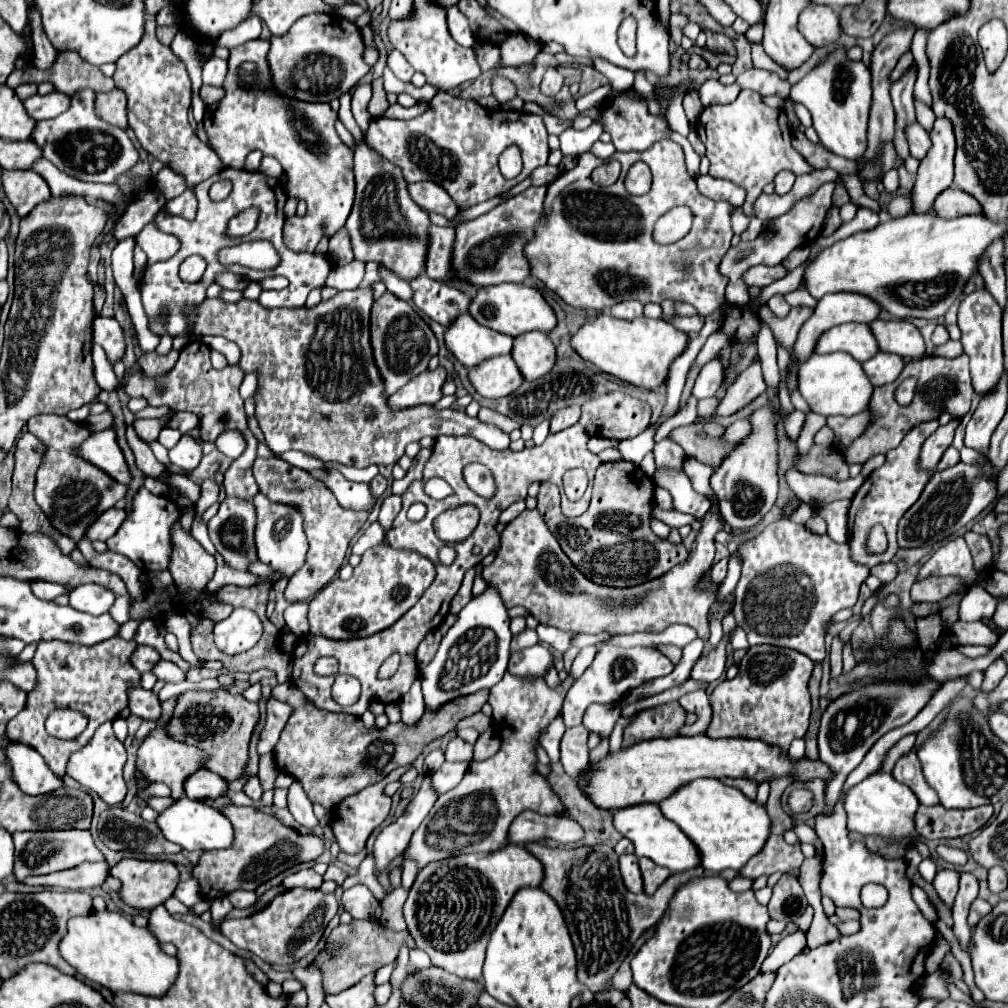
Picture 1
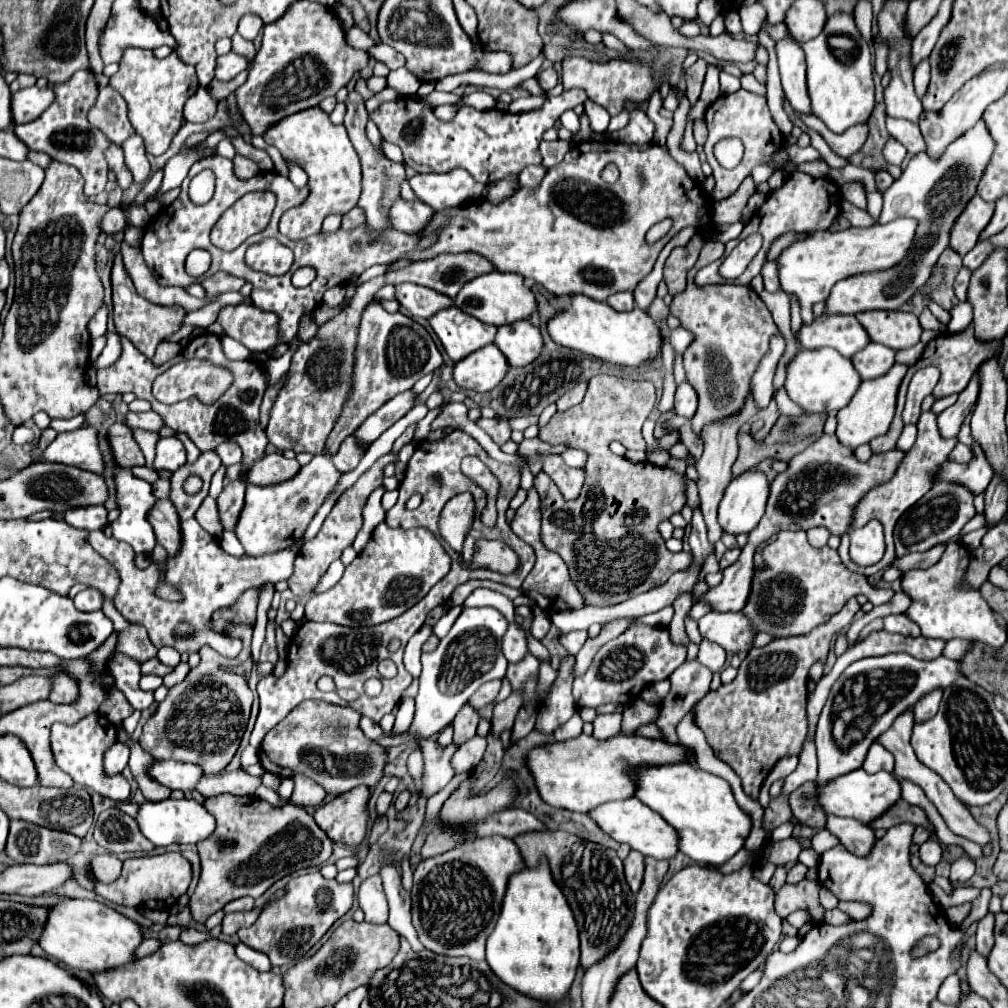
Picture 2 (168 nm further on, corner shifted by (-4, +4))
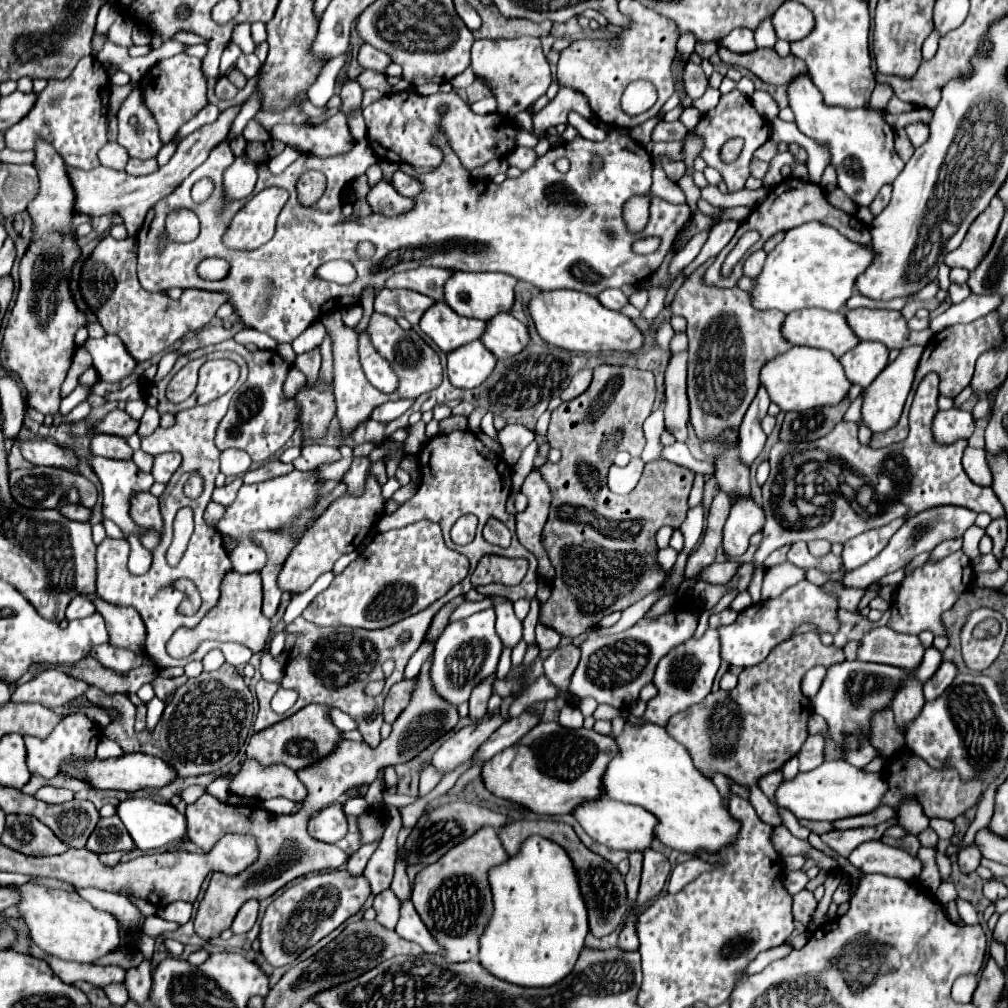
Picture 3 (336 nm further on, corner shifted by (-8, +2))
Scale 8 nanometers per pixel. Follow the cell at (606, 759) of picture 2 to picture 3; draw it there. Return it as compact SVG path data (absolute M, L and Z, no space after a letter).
M542 722L534 726L526 736L522 736L514 746L488 760L482 766L482 776L490 792L522 804L536 814L572 814L574 806L606 796L606 790L602 790L602 774L606 772L606 766L610 764L614 754L618 754L618 744L612 736L602 736L586 728L568 730L562 728L558 722Z

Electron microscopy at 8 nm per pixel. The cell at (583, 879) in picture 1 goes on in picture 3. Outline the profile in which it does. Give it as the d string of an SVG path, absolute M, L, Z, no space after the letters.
M512 820L510 824L506 824L500 830L502 846L506 848L506 852L510 856L518 854L518 850L522 848L522 842L526 842L526 838L530 838L530 836L548 838L548 840L556 842L558 846L562 846L566 850L566 854L570 856L570 860L574 864L574 870L576 870L576 876L578 876L578 882L580 882L580 892L582 892L582 898L584 898L586 908L588 908L590 932L596 938L612 934L622 924L622 920L624 920L624 916L628 912L628 898L626 898L624 876L618 872L618 868L612 862L608 862L606 858L602 858L596 852L588 850L580 842L580 838L572 830L572 826L564 824L564 822L552 822L552 820L520 820L520 822L516 822L516 820Z

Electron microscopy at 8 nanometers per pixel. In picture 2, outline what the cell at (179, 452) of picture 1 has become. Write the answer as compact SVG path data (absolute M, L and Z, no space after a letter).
M174 436L162 438L156 444L156 458L154 458L154 464L152 464L152 468L156 472L162 472L162 470L174 472L184 462L186 462L186 450L184 450L184 446L178 438L174 438Z

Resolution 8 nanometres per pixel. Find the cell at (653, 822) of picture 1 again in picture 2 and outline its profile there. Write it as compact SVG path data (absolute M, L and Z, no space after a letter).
M638 798L600 804L588 816L598 824L602 832L606 832L618 844L628 844L632 850L638 850L644 856L654 856L656 860L670 860L678 852L678 834L674 832L674 828L670 828L666 820L662 820L654 810L650 810Z

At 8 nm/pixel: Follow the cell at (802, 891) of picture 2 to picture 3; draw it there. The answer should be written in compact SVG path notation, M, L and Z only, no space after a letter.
M802 890L798 894L792 896L792 914L794 914L794 920L802 922L804 926L808 926L808 920L810 920L810 914L814 912L816 908L816 900L812 896L812 892L808 890Z

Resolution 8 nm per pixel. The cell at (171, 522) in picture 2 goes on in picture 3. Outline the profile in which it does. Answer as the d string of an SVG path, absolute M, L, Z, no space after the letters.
M150 492L136 494L132 498L130 514L138 526L142 526L146 530L156 530L158 534L162 534L164 522L162 522L162 514L160 514L160 504L158 504L158 498L152 496Z

